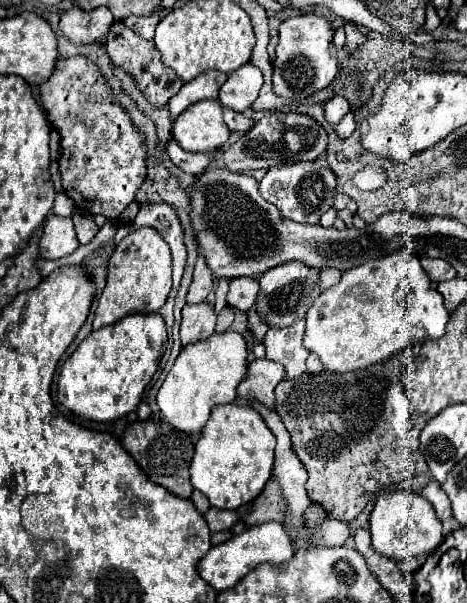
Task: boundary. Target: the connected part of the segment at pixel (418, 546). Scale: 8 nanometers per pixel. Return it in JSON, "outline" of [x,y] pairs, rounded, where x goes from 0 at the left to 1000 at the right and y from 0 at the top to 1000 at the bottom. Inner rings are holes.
{"outline":[[[833,813],[807,823],[803,842],[794,849],[790,862],[799,909],[807,919],[846,929],[850,935],[876,929],[876,925],[919,925],[931,919],[931,912],[949,899],[944,886],[944,866],[927,852],[927,839],[901,826],[893,816],[854,816]]]}

